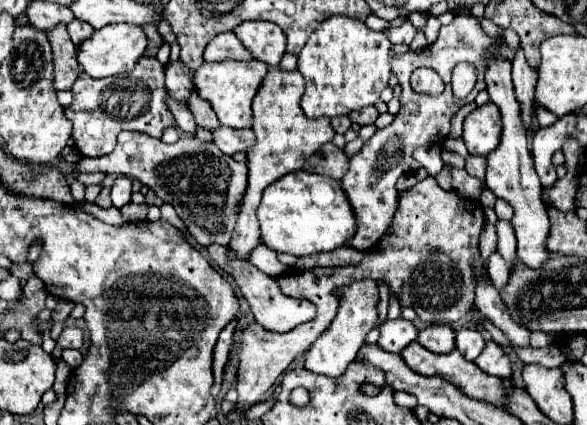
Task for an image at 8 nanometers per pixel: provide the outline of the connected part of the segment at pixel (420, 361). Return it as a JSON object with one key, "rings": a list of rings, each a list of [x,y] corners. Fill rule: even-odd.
{"rings":[[[413,341],[411,345],[407,345],[407,347],[401,351],[401,357],[403,357],[403,361],[405,361],[413,371],[417,371],[417,373],[421,373],[421,375],[439,375],[439,377],[443,377],[445,381],[451,381],[451,383],[459,385],[459,389],[463,389],[469,397],[487,399],[487,401],[491,401],[491,403],[497,405],[497,407],[503,407],[503,403],[505,403],[505,393],[503,393],[501,379],[483,373],[479,367],[475,367],[471,361],[467,361],[457,349],[453,349],[451,353],[441,355],[441,353],[431,353],[431,351],[425,349],[421,343]]]}

